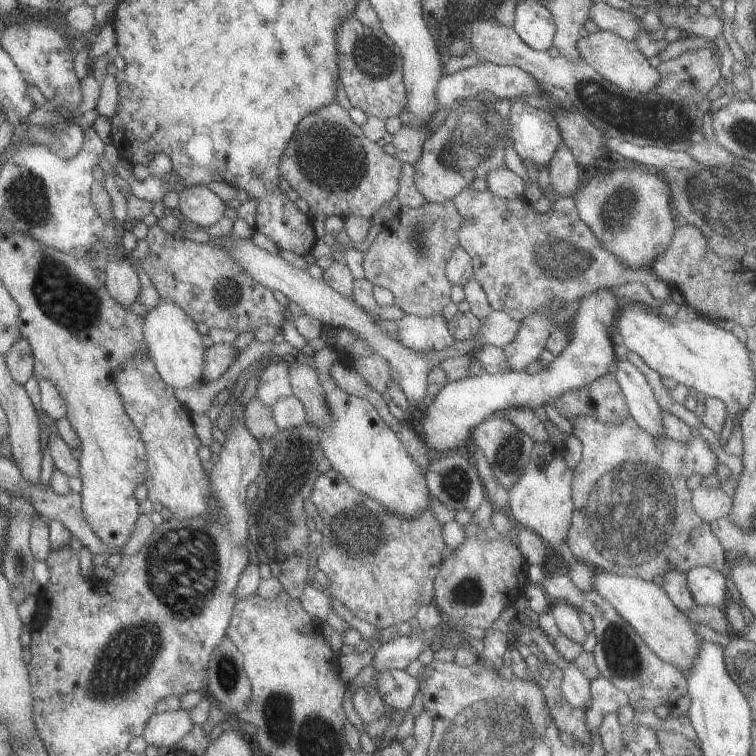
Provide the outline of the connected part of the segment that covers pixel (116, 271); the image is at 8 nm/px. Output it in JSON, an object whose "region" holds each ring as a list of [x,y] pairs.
{"region":[[[107,260],[103,288],[113,302],[127,308],[133,304],[133,300],[139,292],[139,280],[127,260],[119,260],[119,262]]]}

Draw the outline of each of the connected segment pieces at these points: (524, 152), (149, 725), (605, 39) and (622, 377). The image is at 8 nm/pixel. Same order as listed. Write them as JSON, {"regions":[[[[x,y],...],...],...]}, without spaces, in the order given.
{"regions":[[[[513,100],[509,108],[509,140],[519,160],[531,160],[541,168],[557,150],[561,136],[551,112],[533,108],[529,100]]],[[[161,712],[153,714],[143,728],[143,742],[147,746],[153,746],[159,752],[173,750],[173,746],[193,728],[187,712]]],[[[597,30],[593,34],[587,34],[585,38],[579,38],[577,52],[579,52],[581,62],[587,64],[593,72],[597,72],[597,76],[601,76],[601,80],[605,80],[625,92],[647,94],[651,90],[651,86],[655,86],[655,82],[659,80],[655,62],[647,60],[631,40],[623,40],[623,38],[615,36],[613,32]]],[[[615,358],[613,362],[613,376],[625,400],[627,412],[631,420],[643,428],[645,432],[657,436],[663,434],[659,426],[659,404],[655,402],[651,388],[647,386],[643,374],[629,362]]]]}

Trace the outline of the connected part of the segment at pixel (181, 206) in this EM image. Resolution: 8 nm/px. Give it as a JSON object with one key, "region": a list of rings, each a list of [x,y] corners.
{"region":[[[183,186],[177,198],[179,218],[191,222],[199,230],[207,230],[223,218],[223,202],[205,186]]]}

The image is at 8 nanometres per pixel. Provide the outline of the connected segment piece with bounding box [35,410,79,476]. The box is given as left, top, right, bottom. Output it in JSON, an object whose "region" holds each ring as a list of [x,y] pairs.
{"region":[[[35,410],[35,416],[37,416],[39,428],[43,428],[47,434],[47,450],[49,450],[49,456],[51,456],[55,468],[65,476],[79,476],[77,460],[71,456],[71,450],[67,448],[67,444],[59,438],[55,424],[43,422],[43,416],[45,416],[43,410]]]}

